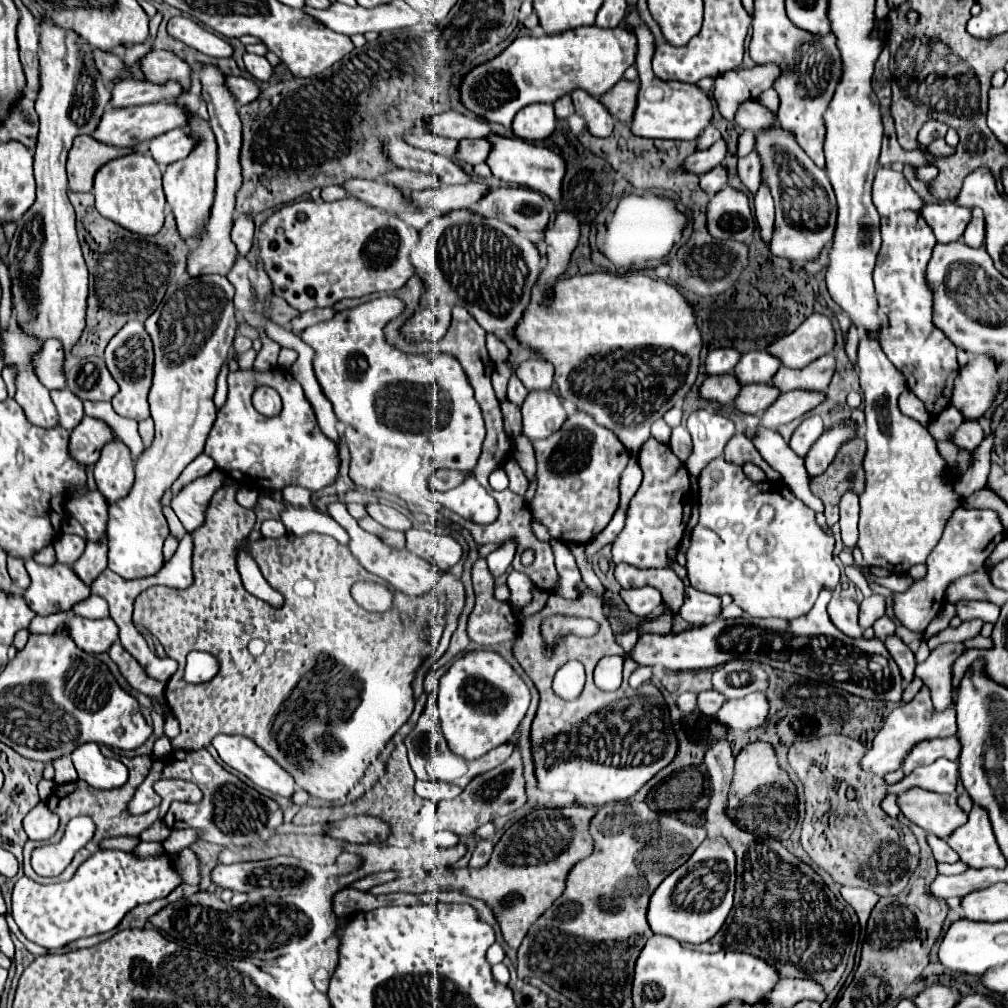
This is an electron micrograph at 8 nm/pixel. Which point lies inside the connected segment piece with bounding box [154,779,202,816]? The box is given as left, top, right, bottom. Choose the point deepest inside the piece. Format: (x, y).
(167, 788)

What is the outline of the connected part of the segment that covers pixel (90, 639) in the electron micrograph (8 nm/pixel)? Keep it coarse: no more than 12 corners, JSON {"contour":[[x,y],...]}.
{"contour":[[112,618],[68,620],[76,646],[88,654],[108,652],[118,640]]}

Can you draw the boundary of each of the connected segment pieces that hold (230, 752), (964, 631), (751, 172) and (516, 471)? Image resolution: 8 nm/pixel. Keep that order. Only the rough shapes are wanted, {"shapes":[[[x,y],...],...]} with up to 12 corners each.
{"shapes":[[[220,734],[230,768],[284,798],[292,776],[246,736]],[[982,620],[962,622],[928,640],[936,648],[944,642],[966,642],[982,628]],[[756,152],[738,160],[742,184],[756,194],[760,160]],[[510,458],[502,468],[510,478],[510,490],[524,496],[528,480],[518,462]]]}

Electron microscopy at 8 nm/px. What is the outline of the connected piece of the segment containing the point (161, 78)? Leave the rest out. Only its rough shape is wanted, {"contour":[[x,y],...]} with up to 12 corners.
{"contour":[[170,50],[142,56],[144,80],[162,86],[170,80],[182,94],[170,102],[180,106],[190,92],[192,68]]}

